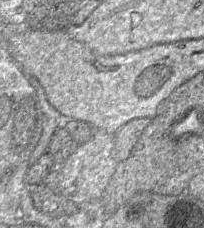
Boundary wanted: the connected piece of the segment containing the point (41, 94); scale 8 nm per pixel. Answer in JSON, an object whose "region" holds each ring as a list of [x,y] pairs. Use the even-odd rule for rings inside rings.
{"region":[[[41,84],[40,86],[36,88],[36,93],[43,113],[43,130],[37,146],[28,160],[30,165],[35,163],[43,154],[49,153],[48,147],[54,131],[59,127],[65,127],[67,122],[72,120],[51,105],[44,87]]]}

